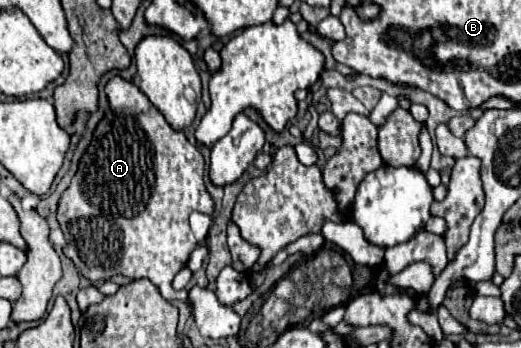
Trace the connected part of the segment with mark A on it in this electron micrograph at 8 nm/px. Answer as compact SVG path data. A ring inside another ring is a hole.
M119 76L111 78L105 86L109 98L109 112L99 122L95 136L79 162L79 170L71 180L71 186L63 192L59 202L57 220L65 234L65 256L75 262L79 272L95 282L111 280L123 274L131 280L149 278L163 298L181 298L171 288L175 274L185 268L197 240L189 228L189 214L193 210L213 214L213 198L205 188L203 156L195 144L191 144L183 132L175 132L149 98L133 84Z

